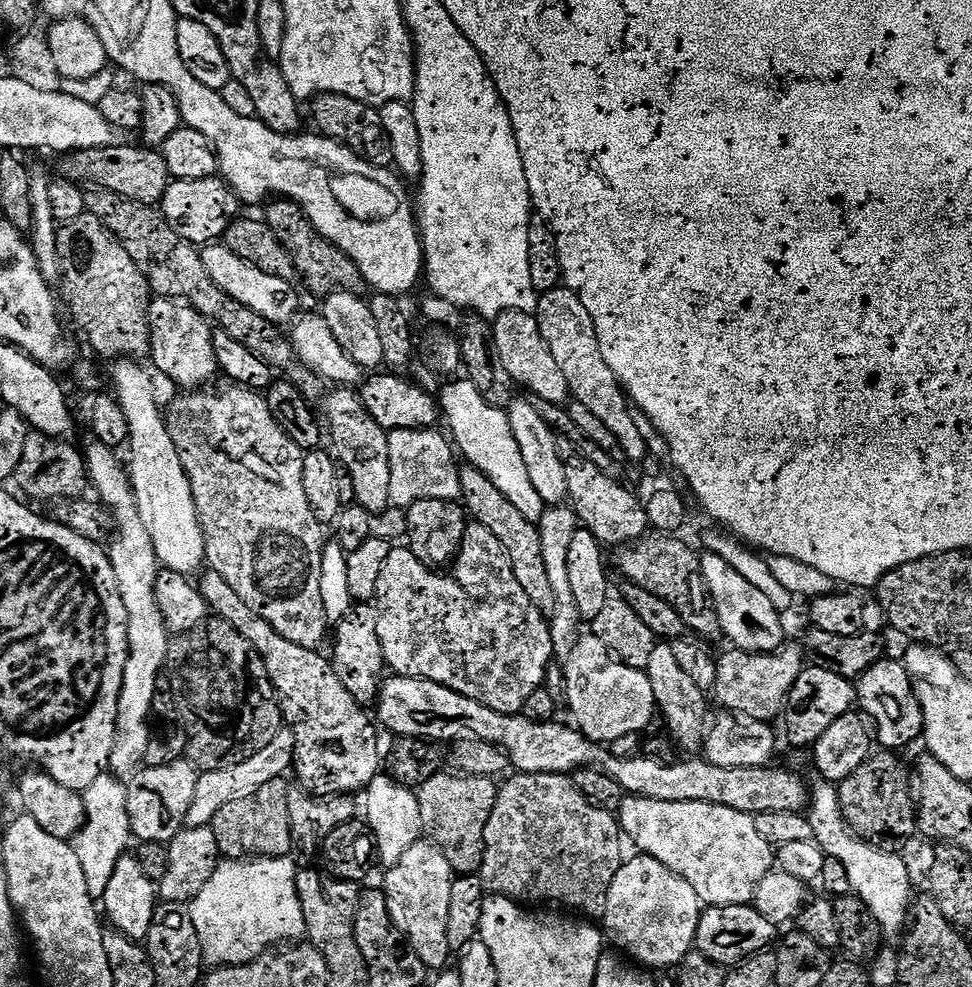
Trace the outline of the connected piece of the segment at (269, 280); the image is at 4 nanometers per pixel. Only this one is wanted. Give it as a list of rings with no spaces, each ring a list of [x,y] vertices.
[[[220,242],[207,245],[201,251],[200,257],[206,266],[206,274],[210,274],[210,278],[214,278],[217,286],[226,290],[226,294],[230,294],[230,298],[242,302],[242,306],[250,306],[250,310],[254,310],[254,314],[266,318],[277,326],[284,326],[284,323],[287,325],[297,319],[298,313],[301,311],[301,309],[299,310],[300,296],[292,289],[293,281],[283,280],[274,274],[266,274],[266,270],[258,270],[258,266],[238,258],[238,254],[234,254]]]

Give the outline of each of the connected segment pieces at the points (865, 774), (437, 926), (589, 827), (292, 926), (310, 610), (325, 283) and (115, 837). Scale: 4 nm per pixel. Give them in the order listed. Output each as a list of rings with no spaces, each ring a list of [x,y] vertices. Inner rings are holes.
[[[880,750],[880,753],[877,751],[875,754],[869,755],[869,758],[866,762],[862,762],[862,766],[858,766],[858,770],[854,770],[854,774],[850,774],[850,778],[839,781],[838,791],[840,794],[840,809],[844,815],[844,820],[847,821],[849,826],[852,827],[853,832],[857,836],[863,836],[865,840],[869,842],[884,842],[880,840],[904,840],[907,836],[916,836],[918,832],[918,825],[916,823],[916,797],[914,795],[914,776],[910,771],[909,765],[908,768],[899,760],[897,753],[892,750]]]
[[[422,838],[383,874],[382,887],[388,899],[390,918],[428,969],[443,969],[450,955],[446,942],[446,918],[450,911],[450,886],[454,879],[446,854],[442,854],[439,846],[431,840]]]
[[[521,772],[513,775],[513,780],[505,779],[499,785],[494,802],[494,810],[490,814],[490,822],[486,822],[486,834],[484,835],[484,857],[478,873],[484,882],[485,893],[494,896],[510,896],[517,902],[532,902],[528,900],[553,900],[556,904],[565,904],[565,909],[576,914],[583,914],[588,918],[600,918],[604,915],[606,906],[606,894],[610,894],[610,882],[614,882],[614,874],[618,874],[622,863],[620,856],[620,840],[622,841],[622,829],[619,819],[613,813],[607,812],[597,804],[590,803],[586,797],[576,789],[575,783],[567,775],[561,774],[530,774]]]
[[[258,856],[247,860],[221,859],[214,874],[210,874],[210,882],[206,882],[206,886],[202,886],[200,893],[190,902],[194,930],[198,930],[198,942],[209,965],[249,964],[265,952],[299,941],[305,935],[302,902],[296,889],[297,871],[298,864],[288,856]]]
[[[227,386],[221,392],[208,392],[212,390],[188,390],[173,402],[167,405],[166,419],[170,438],[174,438],[174,446],[178,450],[178,458],[182,458],[182,466],[188,472],[190,486],[194,494],[194,506],[198,510],[200,525],[204,531],[204,559],[207,567],[213,572],[222,574],[230,586],[234,586],[234,594],[258,614],[275,632],[282,634],[290,642],[294,642],[303,648],[319,649],[320,643],[324,640],[324,635],[329,635],[330,622],[324,613],[322,606],[322,586],[320,585],[320,575],[322,574],[322,554],[326,543],[325,525],[314,518],[314,510],[310,510],[310,502],[306,502],[306,486],[302,486],[302,466],[304,465],[305,449],[296,445],[291,438],[278,426],[274,414],[270,414],[270,406],[267,399],[261,393],[253,392],[250,388],[239,386]]]
[[[276,198],[263,209],[263,219],[268,221],[270,230],[278,234],[278,238],[292,253],[296,263],[296,275],[313,292],[317,298],[323,298],[335,292],[349,292],[355,296],[367,297],[370,289],[358,266],[346,253],[338,250],[329,240],[323,240],[303,208],[292,200]]]
[[[105,774],[94,778],[92,785],[84,789],[82,795],[86,819],[71,841],[71,846],[78,854],[78,862],[82,862],[82,874],[86,874],[86,890],[90,890],[93,898],[102,898],[106,894],[106,886],[110,886],[114,866],[129,851],[134,840],[128,817],[128,790],[121,777]]]

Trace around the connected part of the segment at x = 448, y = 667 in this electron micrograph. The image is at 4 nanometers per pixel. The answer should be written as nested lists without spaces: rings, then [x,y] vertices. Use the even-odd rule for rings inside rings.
[[[475,522],[469,523],[468,533],[464,535],[464,541],[460,547],[460,555],[456,557],[450,571],[452,571],[452,576],[440,576],[444,574],[422,563],[412,553],[411,548],[407,546],[393,547],[390,558],[386,558],[386,566],[382,566],[382,575],[378,577],[378,590],[374,601],[376,621],[378,622],[378,638],[382,646],[385,665],[395,675],[413,676],[419,680],[438,682],[466,698],[474,698],[478,702],[482,702],[482,706],[495,712],[510,714],[511,716],[520,714],[523,710],[523,704],[530,698],[530,694],[534,694],[539,688],[545,687],[546,677],[550,671],[548,663],[554,660],[552,639],[545,613],[539,612],[534,606],[534,602],[530,602],[530,598],[526,598],[526,590],[522,590],[518,578],[514,578],[514,570],[507,550],[502,546],[502,542],[498,542],[498,538],[494,538],[494,534],[490,534],[490,530],[486,530],[486,526]]]

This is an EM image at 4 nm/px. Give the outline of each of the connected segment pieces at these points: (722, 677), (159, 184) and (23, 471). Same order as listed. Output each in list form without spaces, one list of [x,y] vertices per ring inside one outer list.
[[[785,642],[779,648],[766,652],[741,652],[728,650],[717,659],[718,678],[714,697],[721,709],[735,712],[737,716],[749,716],[771,721],[784,711],[784,703],[790,694],[790,686],[798,682],[806,667],[805,649],[799,643]]]
[[[120,143],[114,148],[91,148],[90,150],[82,150],[81,152],[73,152],[65,155],[64,160],[60,164],[63,179],[73,180],[75,184],[81,186],[91,186],[93,189],[109,192],[110,194],[118,194],[123,200],[137,200],[143,204],[159,205],[163,200],[170,177],[166,170],[166,162],[164,161],[163,151],[147,146],[139,146],[140,148],[130,148],[127,143]]]
[[[35,430],[29,431],[26,438],[26,447],[22,450],[22,462],[18,462],[18,470],[14,477],[25,497],[33,496],[36,500],[74,500],[89,491],[88,462],[83,451],[80,452],[74,445],[68,444],[67,439],[54,436],[44,436]]]

